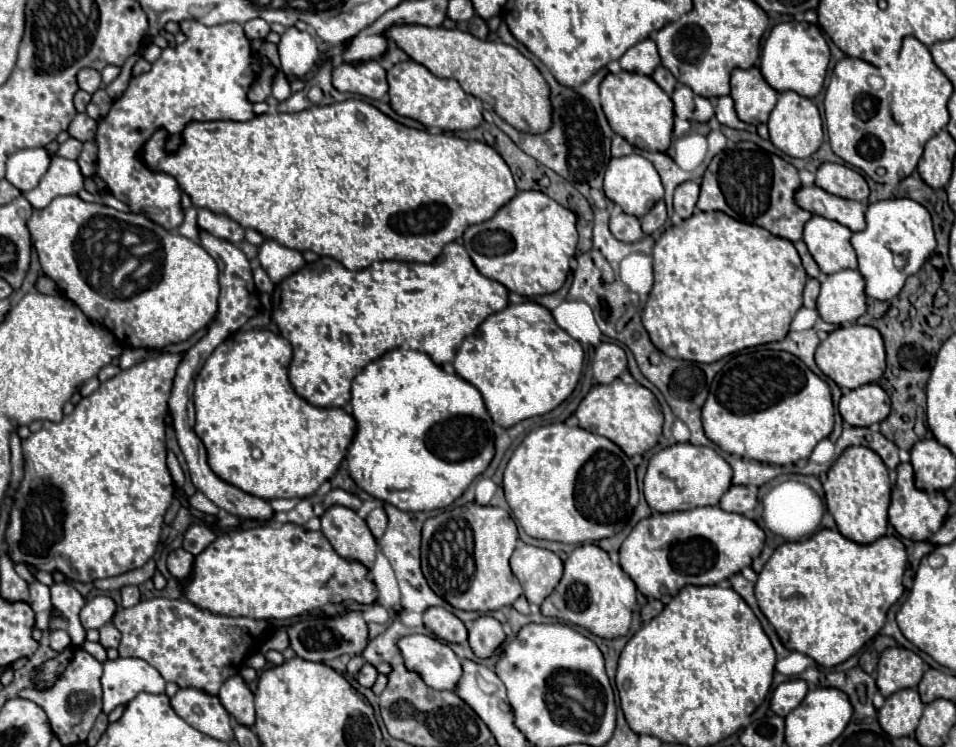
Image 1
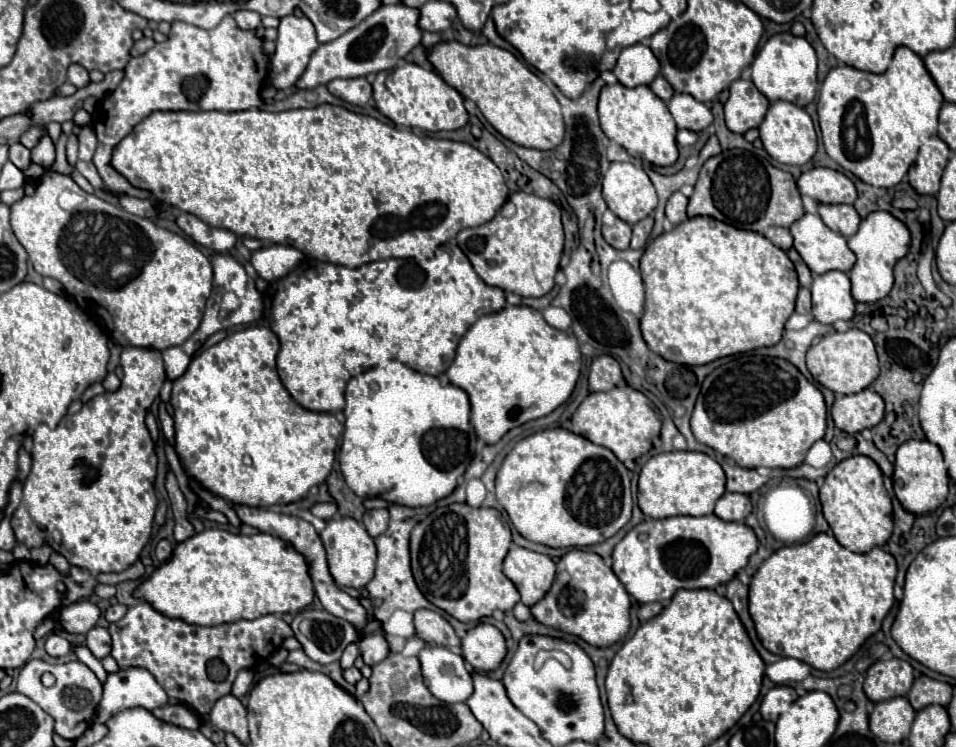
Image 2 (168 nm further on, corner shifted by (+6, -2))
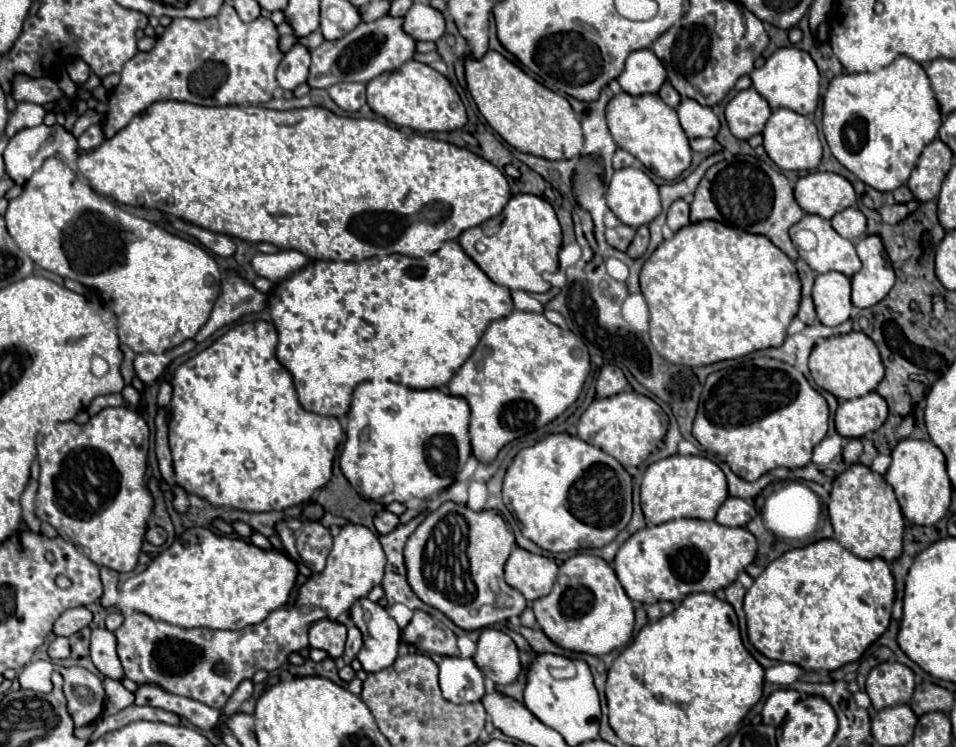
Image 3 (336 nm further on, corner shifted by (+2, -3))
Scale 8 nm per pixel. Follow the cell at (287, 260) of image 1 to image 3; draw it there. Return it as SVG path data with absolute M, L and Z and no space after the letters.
M281 250L277 254L261 254L259 252L251 260L253 270L271 282L279 282L279 280L291 276L305 264L307 264L307 256L297 250Z

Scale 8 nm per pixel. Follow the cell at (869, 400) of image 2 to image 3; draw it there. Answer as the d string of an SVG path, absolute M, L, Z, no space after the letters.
M869 392L855 400L839 402L834 416L835 428L845 438L861 438L877 430L887 418L887 402L877 394Z

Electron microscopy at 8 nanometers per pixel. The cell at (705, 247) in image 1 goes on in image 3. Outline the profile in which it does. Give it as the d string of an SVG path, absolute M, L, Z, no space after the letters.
M703 220L703 222L695 222L689 224L687 228L681 228L679 232L675 232L675 236L671 240L665 240L653 254L651 258L643 264L641 276L641 294L645 296L645 302L649 306L649 314L651 314L651 342L655 344L655 350L671 364L685 364L685 366L707 366L713 362L721 362L721 360L731 360L731 358L739 358L745 356L749 352L755 350L763 350L763 348L777 348L783 344L785 334L787 334L787 326L793 320L793 316L797 314L799 308L799 300L801 300L801 282L795 270L795 264L765 236L759 234L749 234L713 220Z

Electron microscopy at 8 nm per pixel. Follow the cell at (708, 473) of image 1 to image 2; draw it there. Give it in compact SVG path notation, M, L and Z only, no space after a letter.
M669 451L651 457L641 469L637 503L647 517L665 519L673 515L709 515L715 501L725 493L725 473L721 465L699 451Z

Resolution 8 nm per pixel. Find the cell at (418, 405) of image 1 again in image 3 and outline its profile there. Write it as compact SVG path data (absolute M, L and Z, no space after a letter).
M389 380L363 382L353 392L353 402L347 418L347 438L339 458L339 466L357 494L365 500L391 504L407 502L409 498L429 498L431 494L449 488L471 456L467 430L469 404L465 398L449 396L439 390L411 390Z

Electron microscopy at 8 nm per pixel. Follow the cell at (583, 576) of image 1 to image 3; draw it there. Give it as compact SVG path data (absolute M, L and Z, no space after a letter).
M575 554L567 562L563 562L553 590L547 596L531 602L531 608L537 616L541 630L545 632L545 636L565 650L603 656L619 646L625 646L633 636L635 609L629 596L625 594L623 586L619 584L615 570L603 558L597 558L591 554Z

